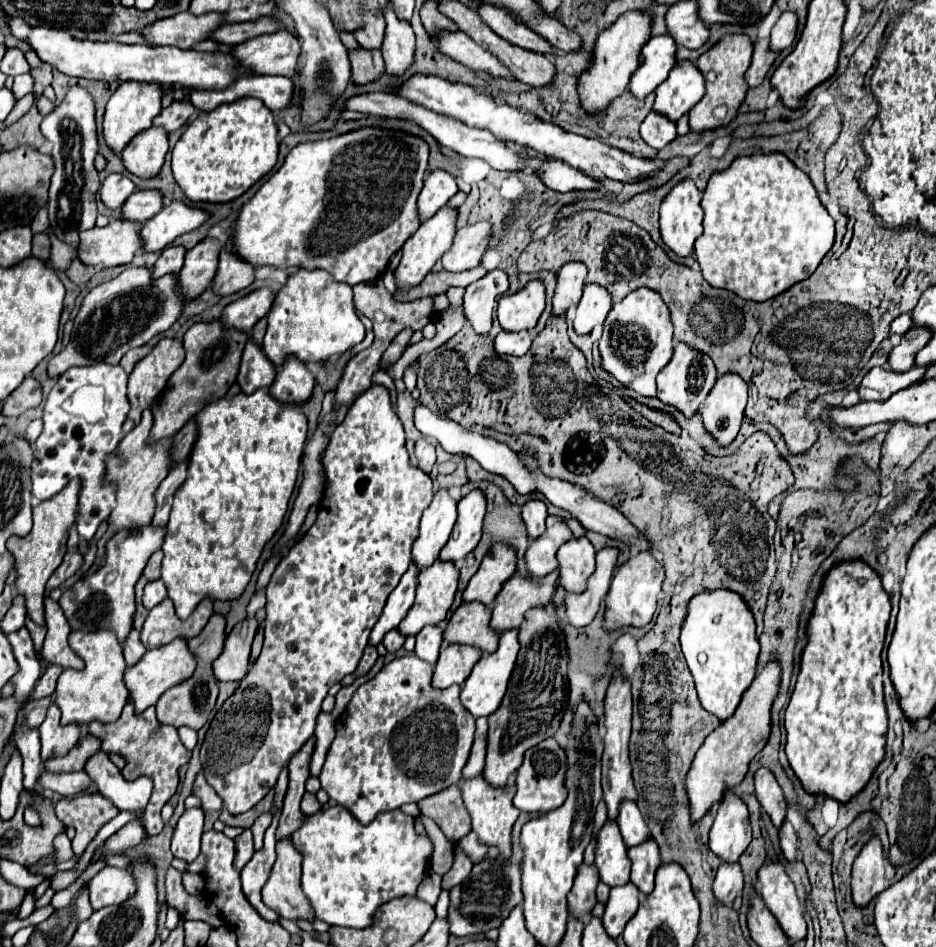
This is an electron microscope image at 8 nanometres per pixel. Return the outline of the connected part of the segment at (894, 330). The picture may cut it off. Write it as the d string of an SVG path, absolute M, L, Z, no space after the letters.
M902 314L902 316L898 316L898 318L890 324L890 336L892 336L892 334L902 336L902 334L908 332L910 326L912 326L912 318L910 318L910 314Z

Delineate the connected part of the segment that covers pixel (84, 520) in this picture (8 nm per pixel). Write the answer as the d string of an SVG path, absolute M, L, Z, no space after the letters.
M98 362L94 366L68 368L66 374L60 376L58 384L52 388L52 392L46 398L44 416L42 416L44 430L34 444L34 462L32 462L32 496L34 498L32 502L38 504L42 500L48 500L56 492L60 492L68 484L70 478L80 476L82 490L80 490L76 526L78 526L78 534L86 540L94 538L100 522L104 522L110 516L112 508L116 506L116 488L112 484L106 484L102 476L106 472L106 456L110 452L116 452L116 446L122 440L122 424L130 410L126 386L128 386L128 374L118 364L108 366L104 362Z

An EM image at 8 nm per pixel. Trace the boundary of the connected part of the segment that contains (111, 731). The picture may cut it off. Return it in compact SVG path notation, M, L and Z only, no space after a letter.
M128 698L126 706L124 706L124 710L116 722L110 722L110 724L92 722L90 734L98 736L102 740L104 752L116 752L122 758L126 758L124 778L132 780L132 778L138 778L142 774L152 778L154 792L152 792L152 798L150 798L150 802L142 814L142 822L144 822L144 828L150 836L160 834L164 828L164 822L160 818L160 810L174 796L174 792L178 788L178 768L188 764L190 756L192 756L192 752L188 748L184 748L184 744L178 740L176 728L174 726L162 726L156 718L154 706L146 708L142 714L136 714L134 704Z

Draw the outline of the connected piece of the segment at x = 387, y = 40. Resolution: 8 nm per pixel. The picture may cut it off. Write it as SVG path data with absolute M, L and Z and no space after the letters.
M390 6L384 10L386 34L382 42L382 56L386 60L386 72L400 76L414 58L414 30L410 22L402 22Z

